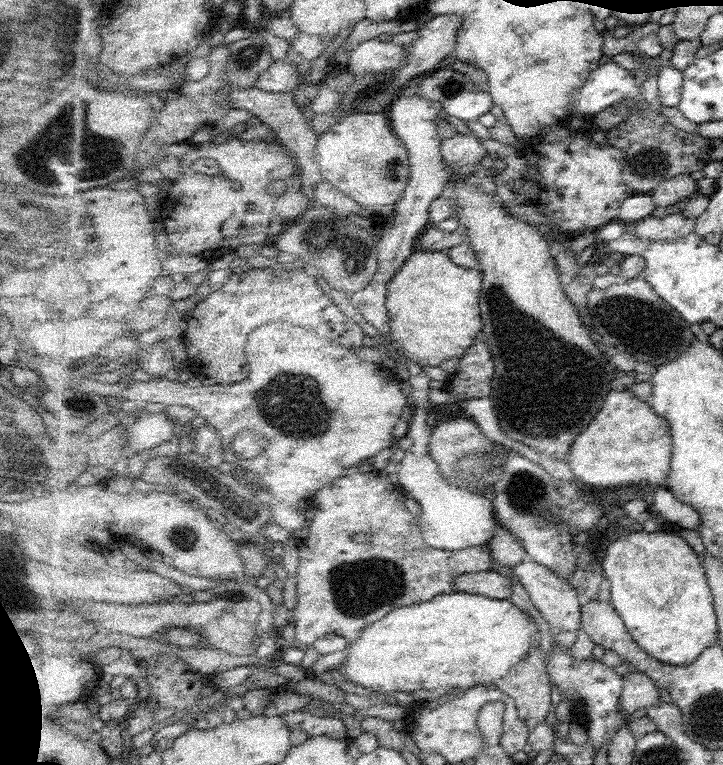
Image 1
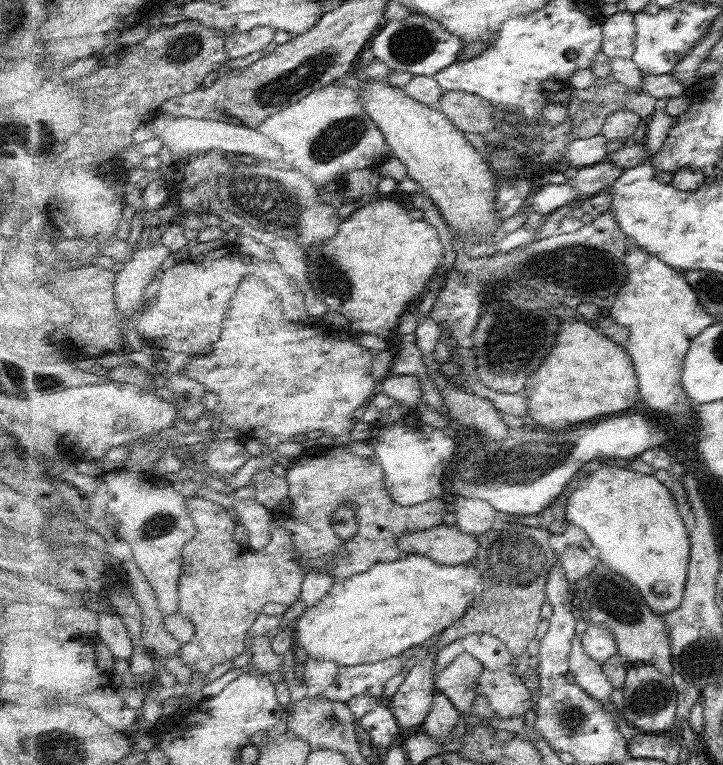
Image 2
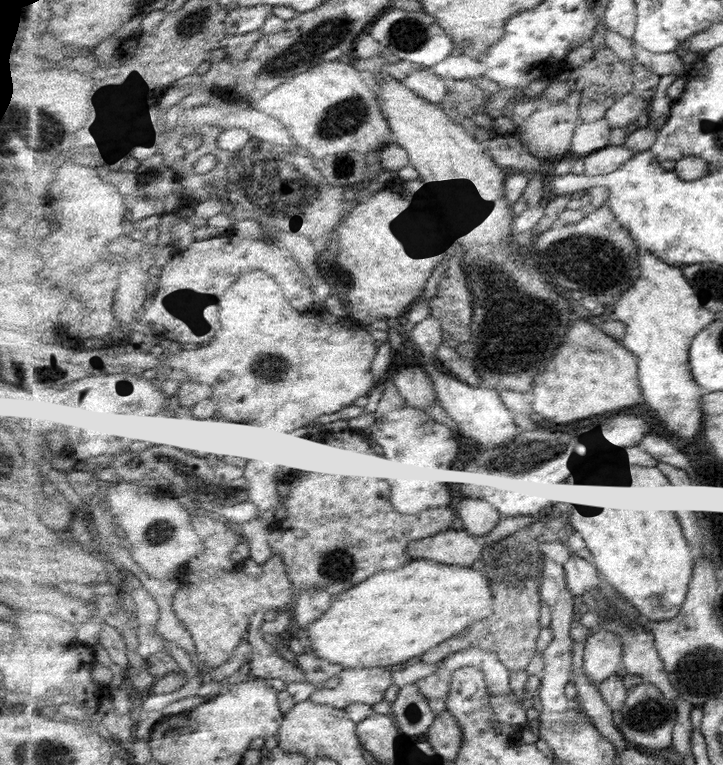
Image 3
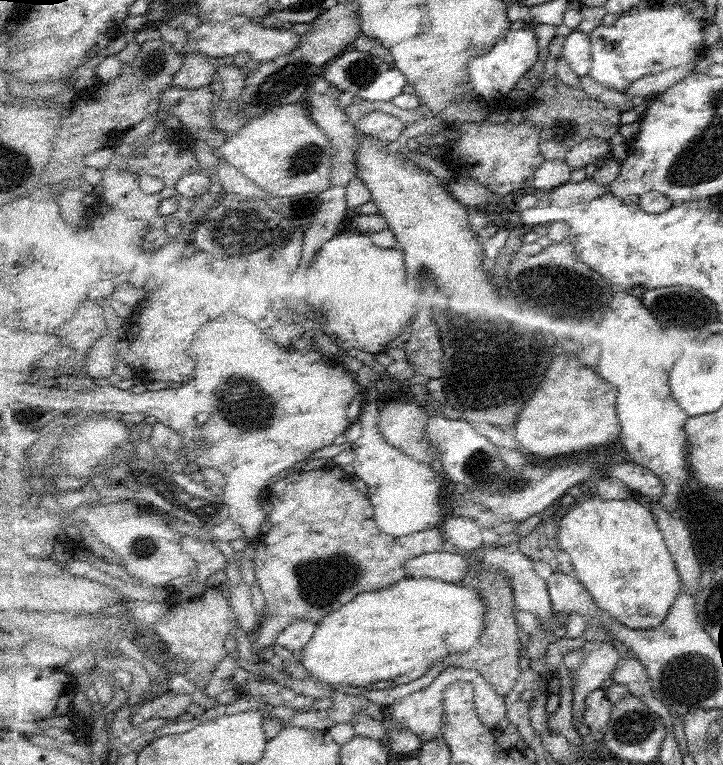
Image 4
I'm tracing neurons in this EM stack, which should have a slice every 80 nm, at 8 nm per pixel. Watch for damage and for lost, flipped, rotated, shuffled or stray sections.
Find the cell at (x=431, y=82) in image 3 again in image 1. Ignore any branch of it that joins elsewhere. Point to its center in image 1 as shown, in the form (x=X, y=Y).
(x=466, y=149)

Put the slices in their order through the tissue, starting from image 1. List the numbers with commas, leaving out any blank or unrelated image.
1, 4, 3, 2

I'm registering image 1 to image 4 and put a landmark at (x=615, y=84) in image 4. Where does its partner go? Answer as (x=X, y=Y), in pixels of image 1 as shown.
(x=704, y=121)

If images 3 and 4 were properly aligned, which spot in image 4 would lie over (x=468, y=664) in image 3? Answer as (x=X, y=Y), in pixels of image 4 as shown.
(x=453, y=680)

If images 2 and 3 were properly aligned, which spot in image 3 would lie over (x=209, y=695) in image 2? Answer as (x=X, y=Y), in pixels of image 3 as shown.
(x=209, y=700)

